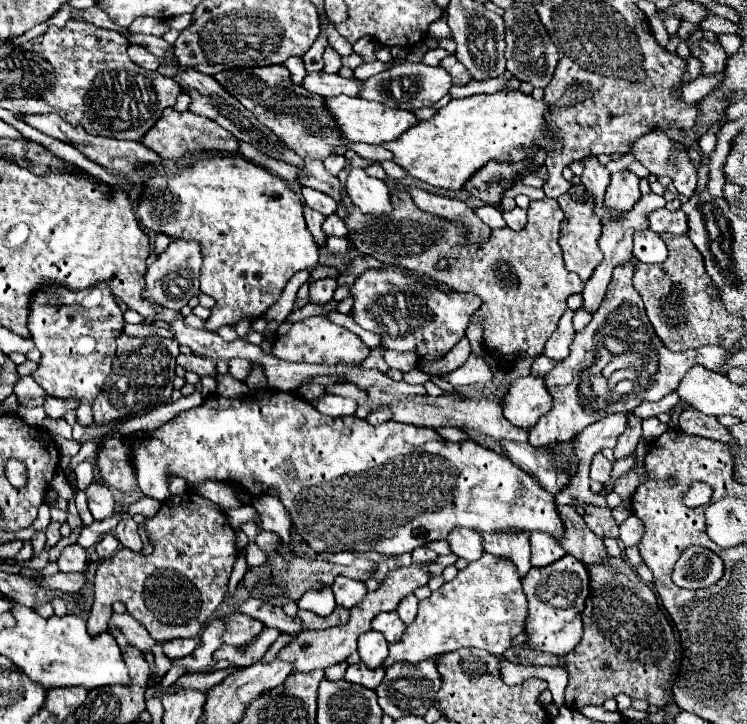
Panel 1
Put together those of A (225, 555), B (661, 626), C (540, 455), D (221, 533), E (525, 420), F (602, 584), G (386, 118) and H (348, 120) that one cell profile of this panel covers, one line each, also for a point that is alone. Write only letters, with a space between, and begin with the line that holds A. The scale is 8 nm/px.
A D
B F
C
E
G H

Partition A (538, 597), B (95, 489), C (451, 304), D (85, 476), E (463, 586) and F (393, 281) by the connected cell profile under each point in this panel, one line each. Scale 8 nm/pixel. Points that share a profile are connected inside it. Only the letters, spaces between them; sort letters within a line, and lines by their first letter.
A
B
C F
D
E

